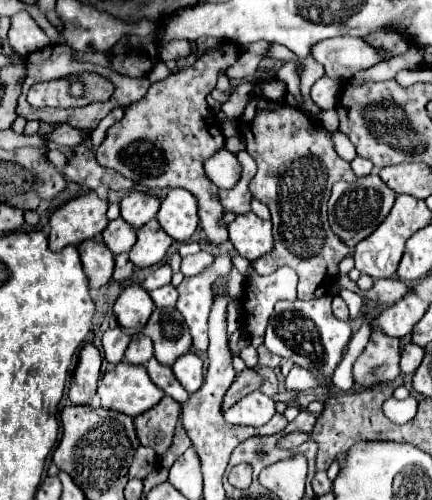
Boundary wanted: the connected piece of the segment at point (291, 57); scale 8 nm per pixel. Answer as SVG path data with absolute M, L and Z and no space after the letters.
M270 45L268 57L280 59L280 61L298 61L298 57L296 57L294 53L290 53L290 51L288 51L286 47L282 47L282 45Z

